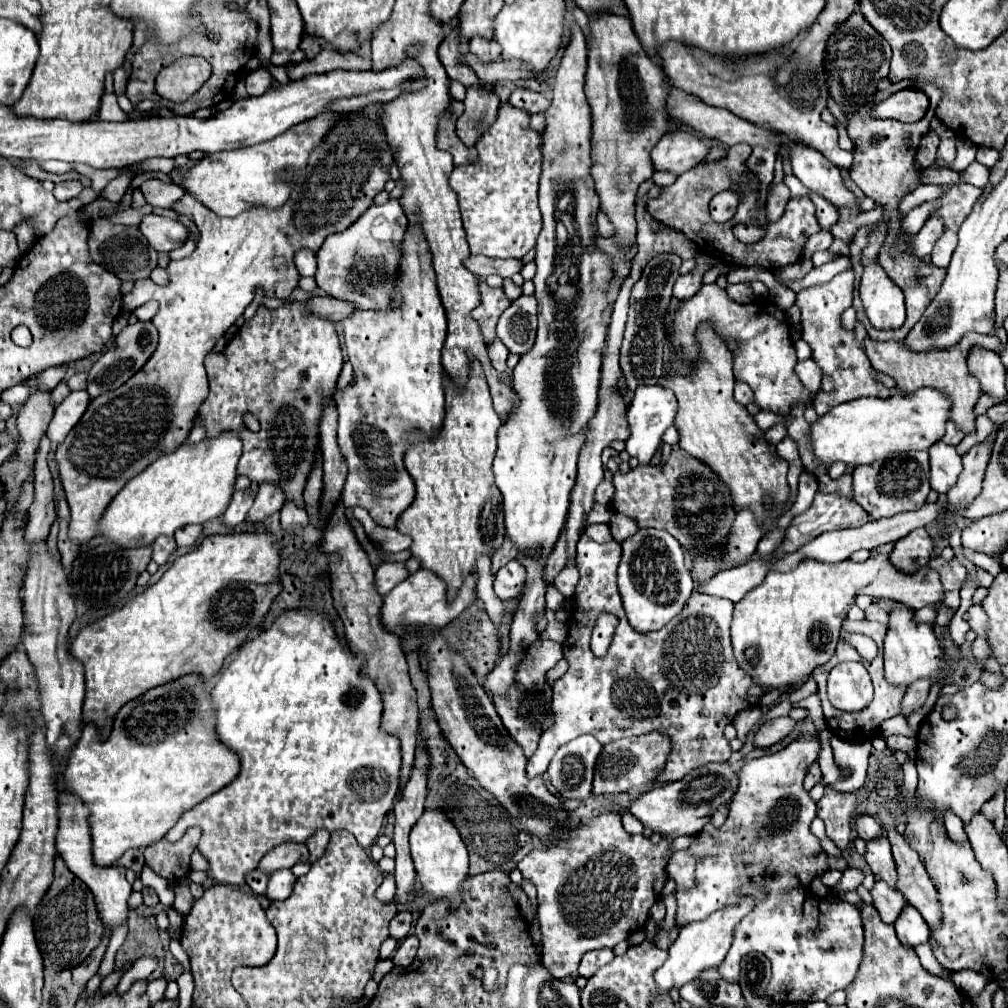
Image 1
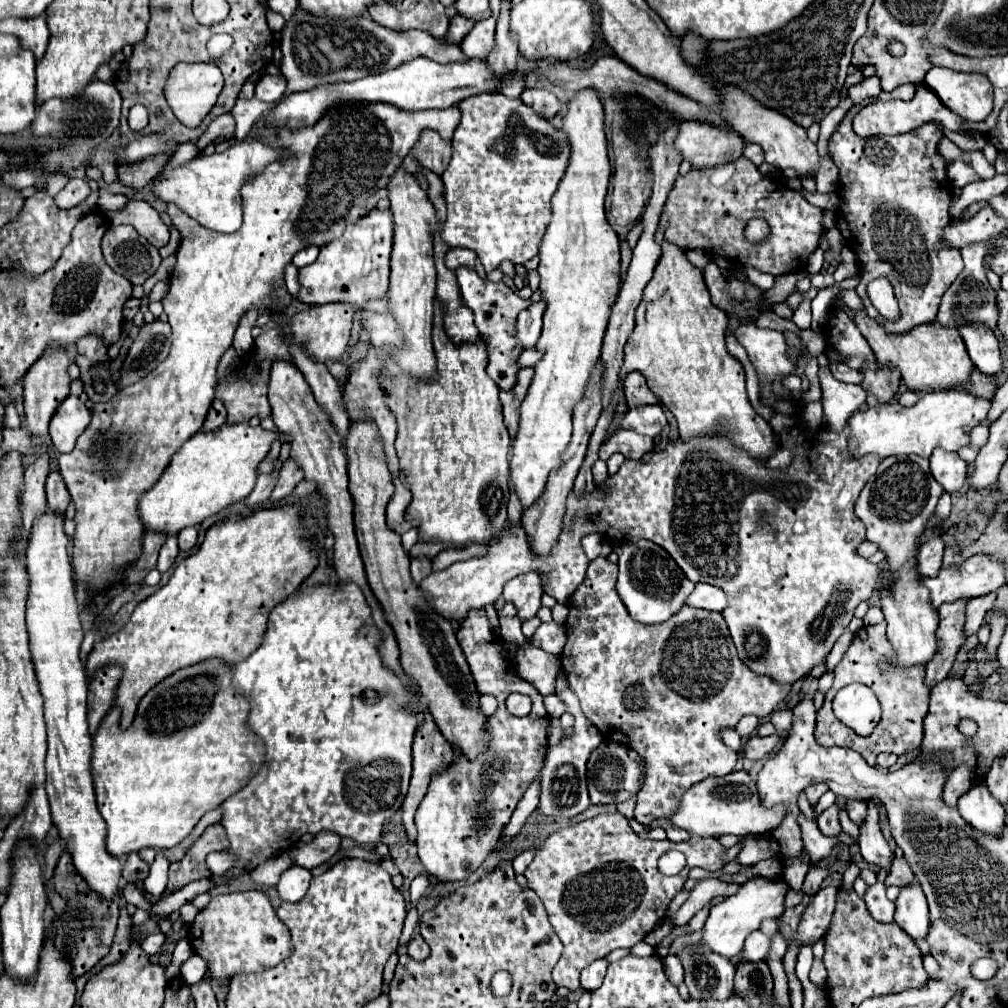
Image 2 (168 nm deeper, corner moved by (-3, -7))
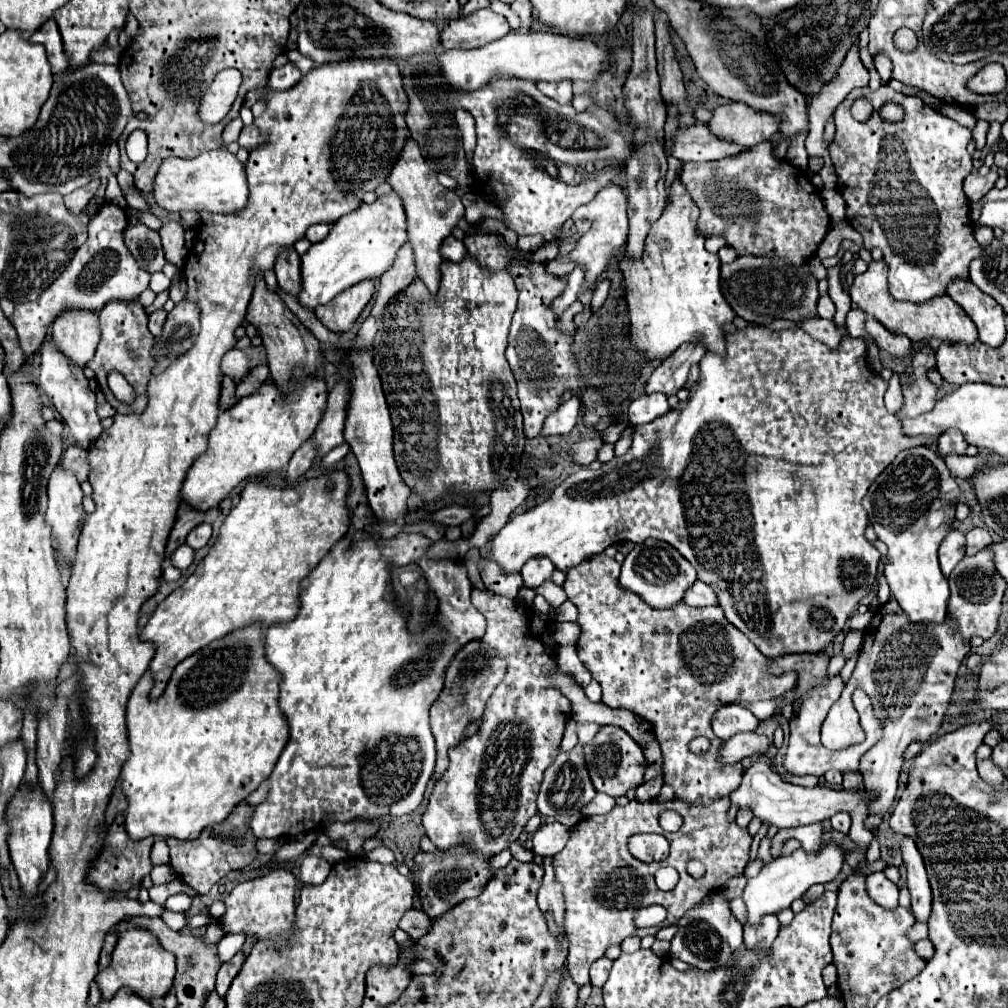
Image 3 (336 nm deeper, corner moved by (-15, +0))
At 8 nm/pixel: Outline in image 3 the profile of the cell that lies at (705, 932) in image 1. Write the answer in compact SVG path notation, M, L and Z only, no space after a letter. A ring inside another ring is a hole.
M827 843L815 853L807 853L803 849L797 849L791 855L785 855L785 857L779 857L779 859L767 863L757 877L747 879L747 887L743 891L743 901L749 911L747 923L759 923L763 915L769 915L769 913L775 915L777 911L787 909L791 905L791 901L801 899L803 893L811 885L833 881L839 875L841 867L847 859L847 853L849 853L849 849L835 845L835 843Z

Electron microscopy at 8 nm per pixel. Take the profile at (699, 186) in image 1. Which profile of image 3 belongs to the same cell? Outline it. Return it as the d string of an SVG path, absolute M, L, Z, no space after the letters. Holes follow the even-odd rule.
M763 141L759 147L753 147L739 157L727 157L711 163L685 163L679 179L701 209L697 227L705 237L723 235L729 247L737 251L737 255L745 253L761 257L783 257L793 265L803 265L811 257L815 257L821 241L829 231L831 219L821 203L819 191L809 183L809 175L803 169L793 167L785 159L777 159L771 151L771 143Z

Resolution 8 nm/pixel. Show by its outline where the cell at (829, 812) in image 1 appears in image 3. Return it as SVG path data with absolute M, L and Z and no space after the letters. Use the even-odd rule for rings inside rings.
M837 813L831 817L831 823L833 823L833 829L835 831L841 831L841 833L849 833L849 827L851 827L851 817L847 813Z

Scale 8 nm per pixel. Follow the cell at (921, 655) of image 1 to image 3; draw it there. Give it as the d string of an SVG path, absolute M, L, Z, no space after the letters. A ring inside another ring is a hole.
M925 447L905 449L897 459L873 481L863 499L869 523L875 527L889 553L885 563L885 577L891 593L909 615L913 623L931 621L941 623L947 615L949 585L939 569L937 549L943 537L953 529L955 507L959 499L959 485L951 477L945 461ZM887 497L919 497L913 503L895 505Z

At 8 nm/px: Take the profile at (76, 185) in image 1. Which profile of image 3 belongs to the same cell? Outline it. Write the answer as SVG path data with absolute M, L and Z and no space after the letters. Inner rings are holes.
M93 179L91 183L75 189L75 191L69 193L69 195L65 195L65 205L67 205L67 209L69 209L73 215L79 215L79 213L87 207L87 203L91 201L91 197L95 195L97 187L99 187L99 179Z

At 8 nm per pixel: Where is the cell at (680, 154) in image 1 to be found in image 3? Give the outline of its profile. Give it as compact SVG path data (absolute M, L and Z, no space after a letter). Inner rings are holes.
M729 103L715 109L709 127L723 141L755 147L779 131L779 117L759 113L743 103Z

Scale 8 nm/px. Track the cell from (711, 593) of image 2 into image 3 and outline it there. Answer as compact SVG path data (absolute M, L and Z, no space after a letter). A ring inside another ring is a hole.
M695 581L683 595L683 603L691 605L691 607L705 607L705 605L717 605L715 601L715 593L709 585L705 585L703 581Z

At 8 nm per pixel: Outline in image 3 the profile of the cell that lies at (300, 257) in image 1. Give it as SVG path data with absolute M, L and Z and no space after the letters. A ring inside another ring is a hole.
M319 223L319 225L311 225L311 227L307 229L305 237L307 237L311 243L319 243L319 241L323 241L323 239L327 237L327 233L329 233L329 225Z

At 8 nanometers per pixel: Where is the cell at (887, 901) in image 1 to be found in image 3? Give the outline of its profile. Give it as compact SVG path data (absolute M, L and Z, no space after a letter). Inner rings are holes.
M871 873L871 875L867 875L865 881L867 881L867 893L877 905L881 905L885 909L895 909L899 905L897 903L899 889L883 873Z

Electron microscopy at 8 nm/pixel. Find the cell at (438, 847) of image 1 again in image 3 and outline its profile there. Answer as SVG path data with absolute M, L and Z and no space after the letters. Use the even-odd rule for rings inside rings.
M473 587L471 603L487 619L487 633L483 635L483 641L487 639L493 649L507 657L509 671L489 697L479 731L451 747L449 767L433 787L427 809L423 813L423 827L437 849L451 849L459 843L467 843L471 849L483 855L497 855L507 849L521 835L523 825L527 825L527 821L537 815L537 793L543 771L559 755L559 743L563 739L567 719L571 717L571 701L549 679L549 673L559 669L557 643L553 639L555 619L539 617L531 607L521 607L525 603L519 599L491 595L489 591L477 587Z

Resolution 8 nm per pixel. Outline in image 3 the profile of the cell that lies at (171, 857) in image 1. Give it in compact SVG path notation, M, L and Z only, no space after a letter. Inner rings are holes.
M249 803L237 805L227 819L223 819L217 825L211 825L201 831L201 835L193 841L179 841L175 837L167 837L167 845L171 851L171 861L169 865L177 873L181 881L191 885L197 893L209 893L209 889L227 873L239 871L247 867L259 853L257 853L257 839L249 829L253 817L253 807Z

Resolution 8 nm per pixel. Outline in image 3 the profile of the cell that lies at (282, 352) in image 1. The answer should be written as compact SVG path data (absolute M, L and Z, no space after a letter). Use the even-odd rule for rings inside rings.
M359 281L359 285L351 285L351 289L339 293L331 303L319 305L315 309L317 319L331 331L347 331L369 303L375 291L375 281Z

